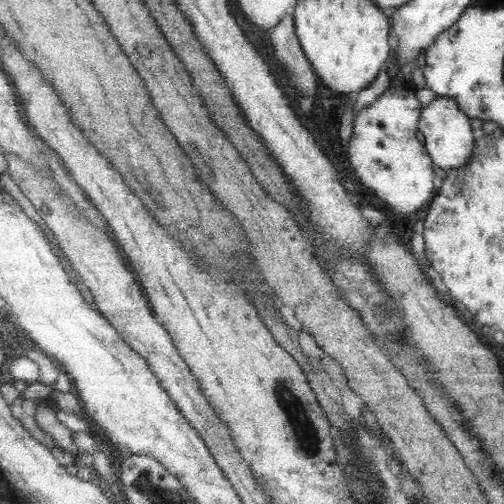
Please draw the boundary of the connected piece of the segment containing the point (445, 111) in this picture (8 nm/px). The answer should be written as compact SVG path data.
M439 96L422 109L420 135L434 164L445 172L465 167L476 147L477 134L471 128L470 116L449 96Z

